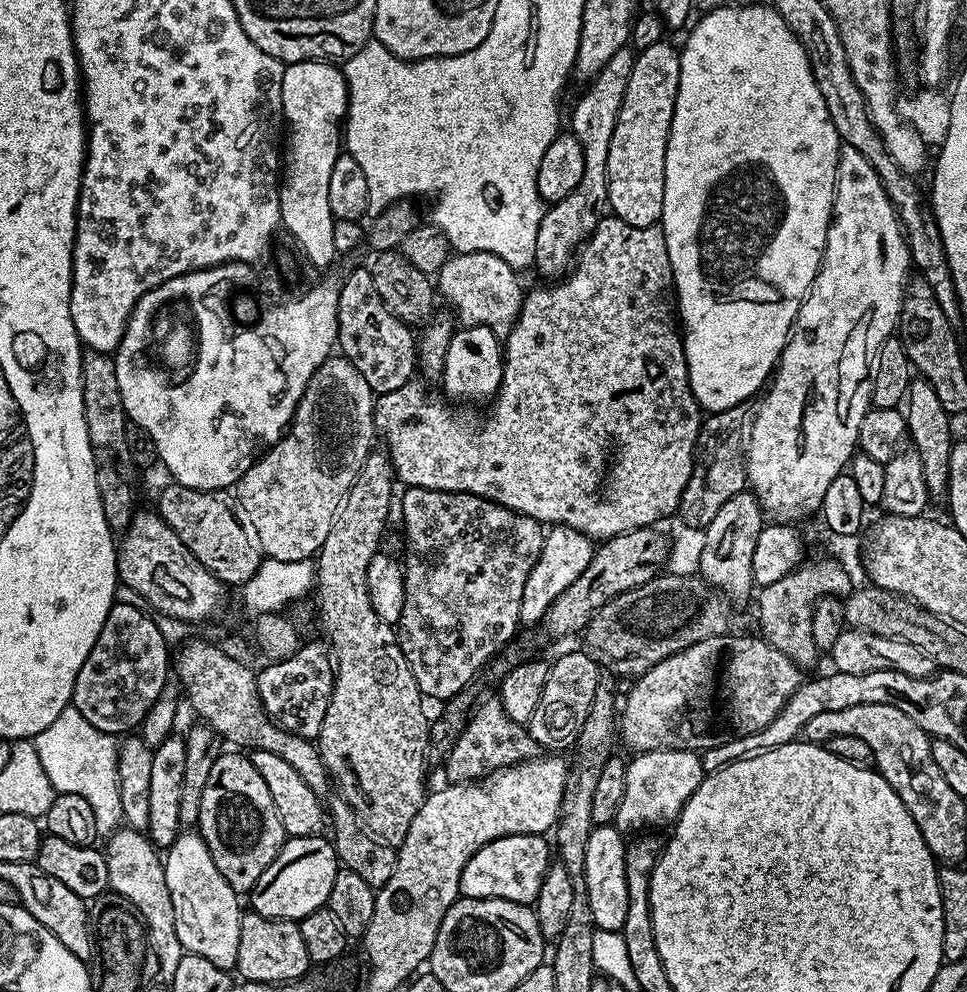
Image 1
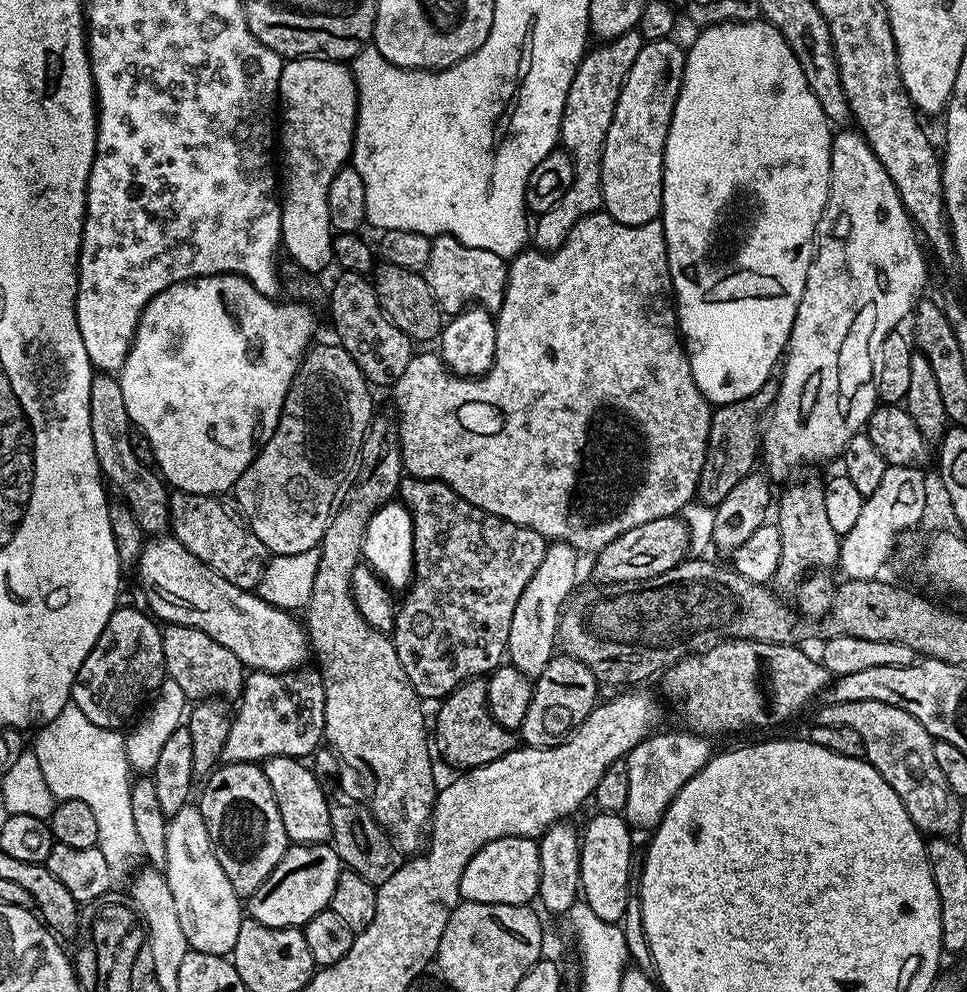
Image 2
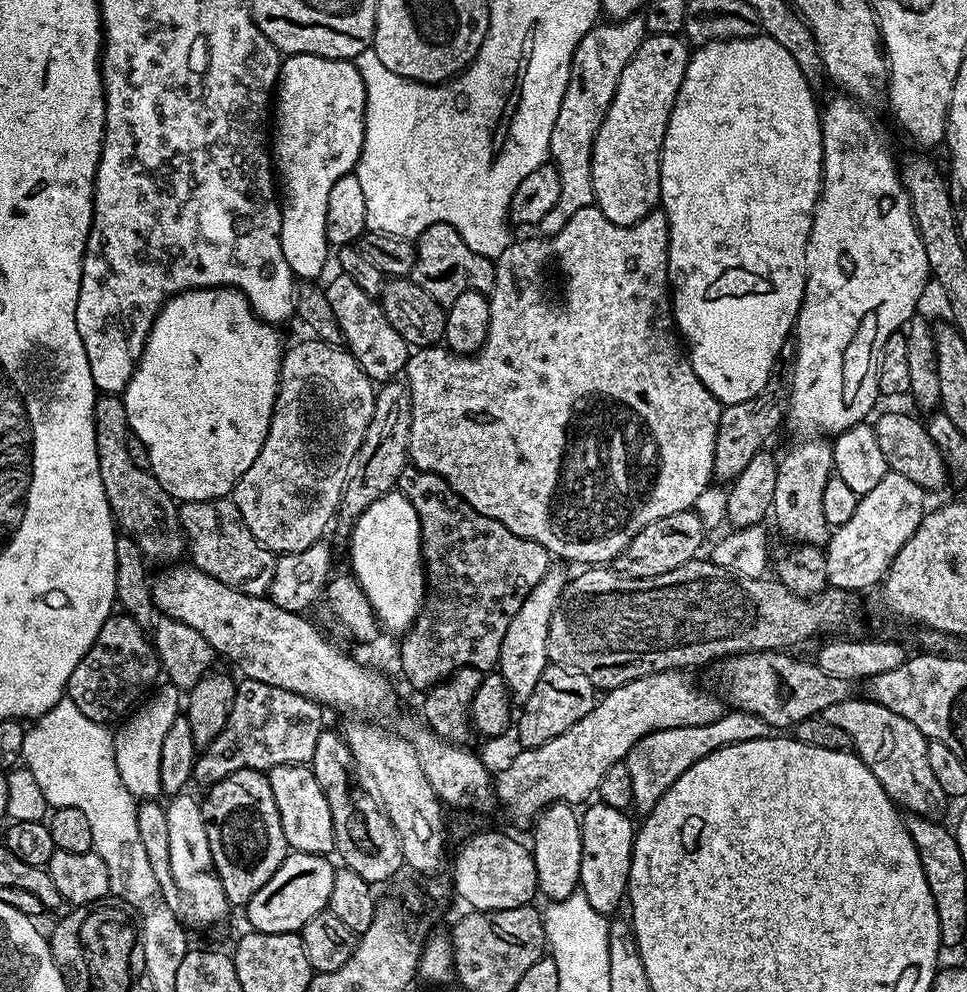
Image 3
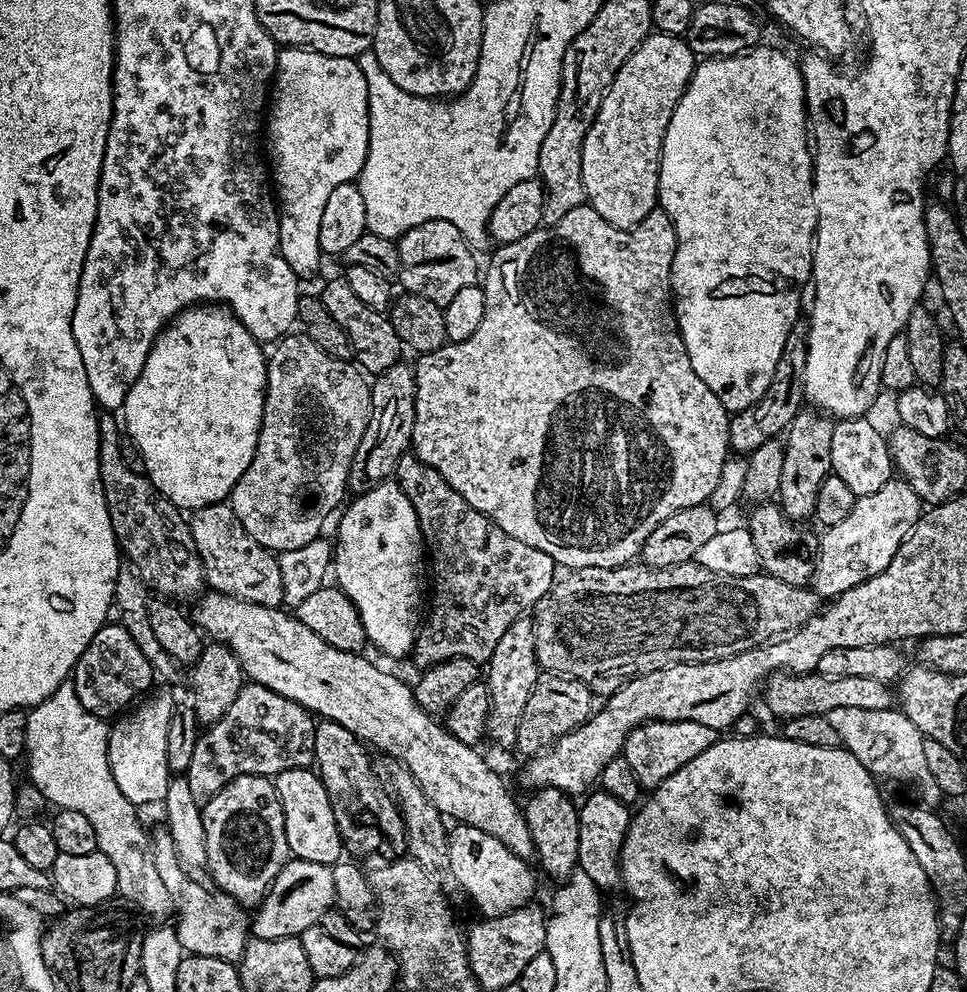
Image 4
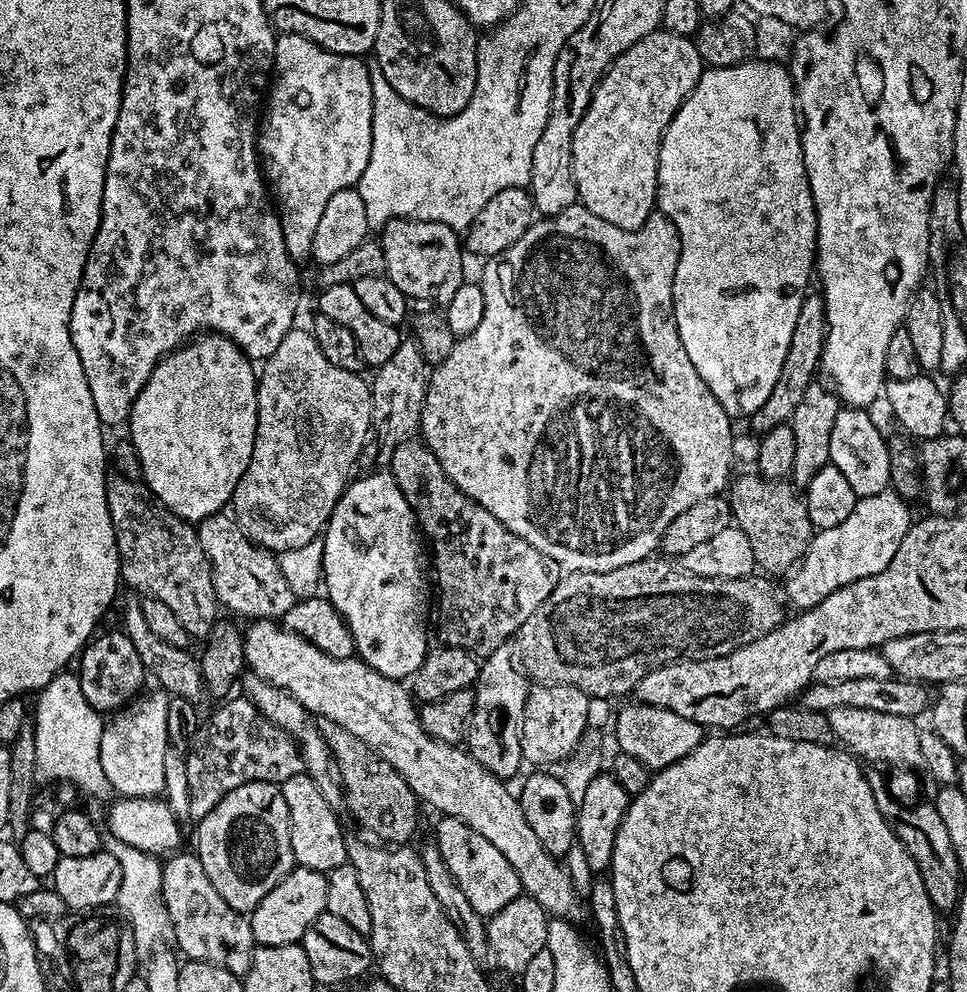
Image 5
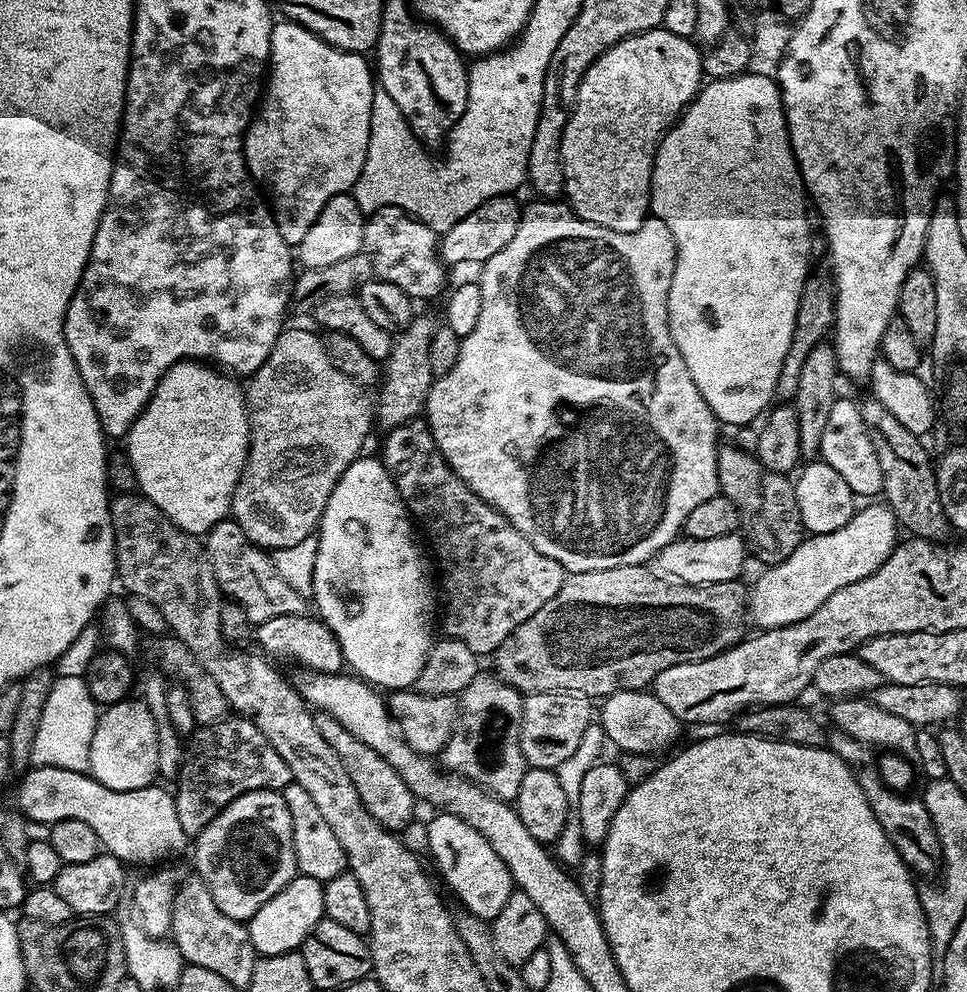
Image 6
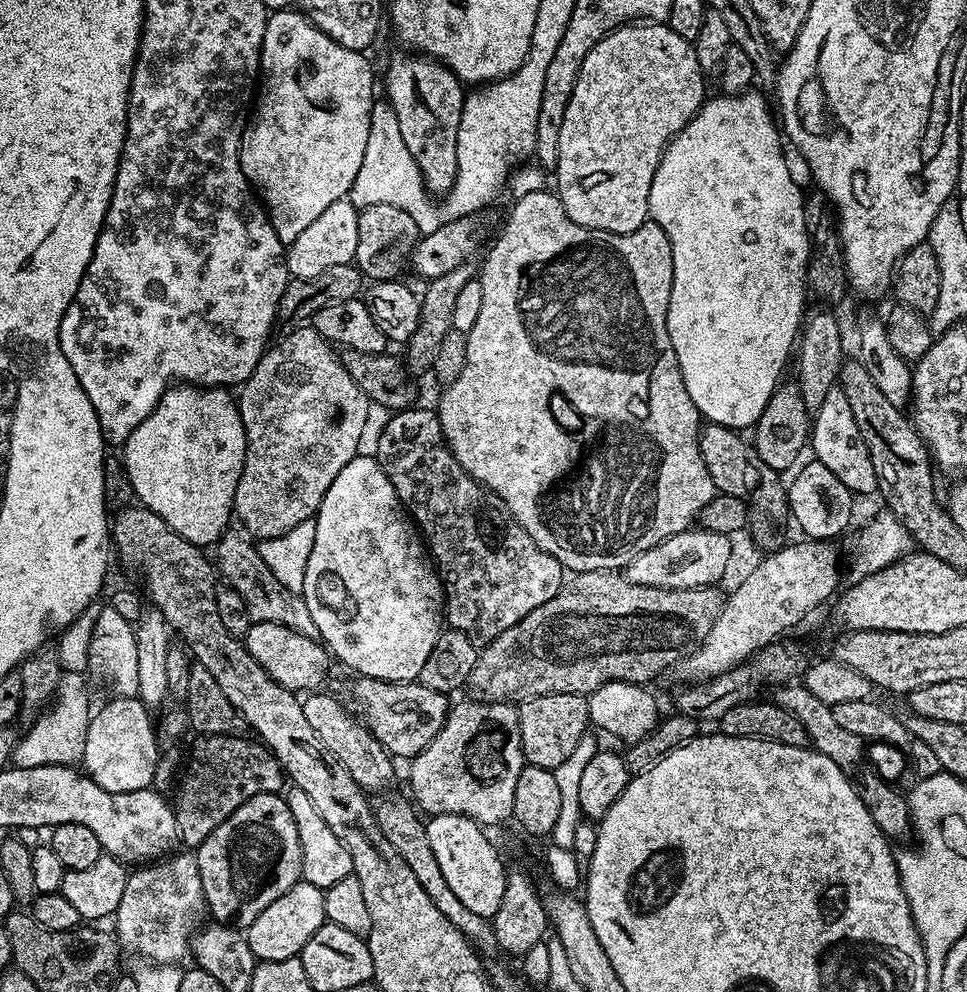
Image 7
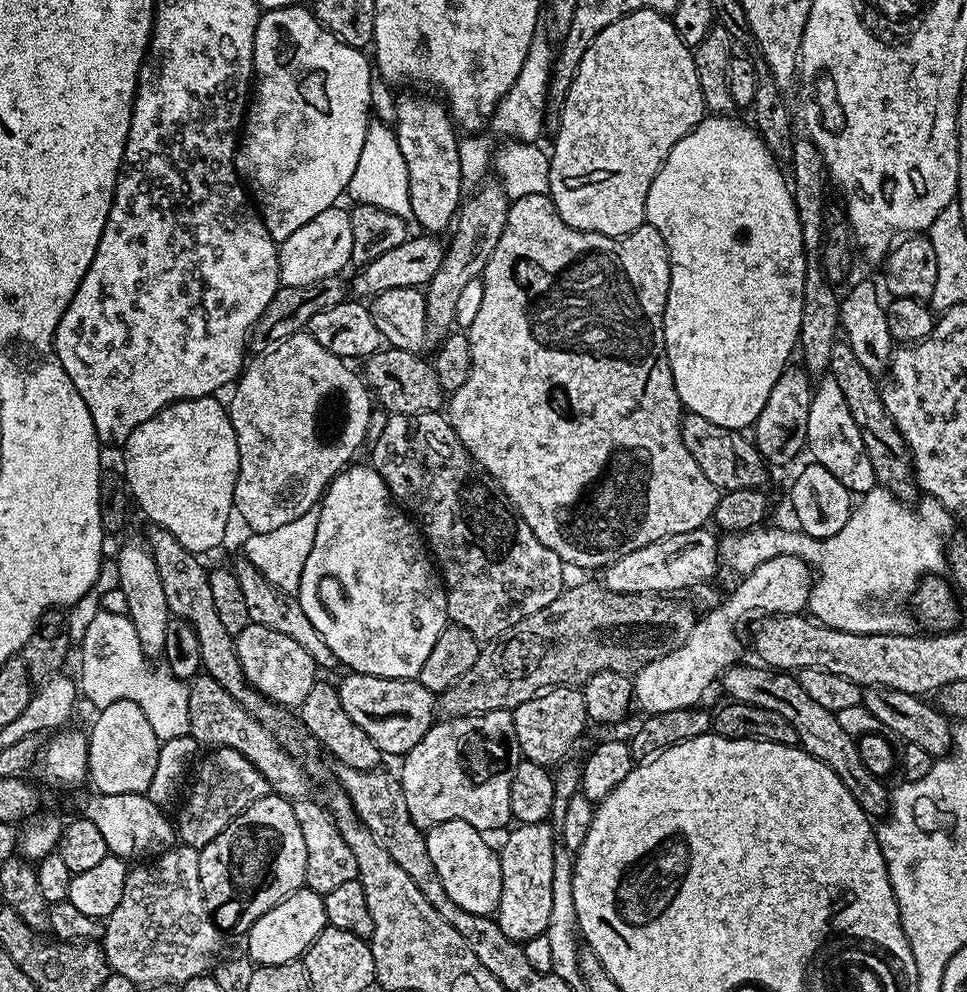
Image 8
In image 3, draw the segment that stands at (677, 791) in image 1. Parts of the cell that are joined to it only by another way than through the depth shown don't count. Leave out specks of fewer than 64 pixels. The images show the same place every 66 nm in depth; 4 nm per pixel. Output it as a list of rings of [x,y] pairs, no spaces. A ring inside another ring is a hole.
[[[739,710],[725,711],[724,715],[706,726],[682,726],[651,732],[628,751],[626,763],[630,770],[630,782],[634,782],[633,805],[637,809],[640,807],[641,813],[651,812],[652,807],[662,798],[662,794],[666,794],[666,790],[670,790],[670,786],[678,782],[678,778],[682,778],[682,774],[686,774],[686,770],[694,766],[694,762],[706,758],[706,754],[743,740],[761,740],[773,735],[773,732],[772,725],[758,718],[758,714]]]

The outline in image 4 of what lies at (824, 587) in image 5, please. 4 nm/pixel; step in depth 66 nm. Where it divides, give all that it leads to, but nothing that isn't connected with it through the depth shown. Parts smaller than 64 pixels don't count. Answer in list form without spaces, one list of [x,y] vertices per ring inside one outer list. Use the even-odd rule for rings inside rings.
[[[902,478],[888,480],[874,494],[857,496],[850,514],[832,528],[824,528],[819,537],[810,581],[812,591],[821,598],[835,598],[886,570],[890,558],[894,558],[898,546],[902,546],[918,522],[921,511],[918,494]]]

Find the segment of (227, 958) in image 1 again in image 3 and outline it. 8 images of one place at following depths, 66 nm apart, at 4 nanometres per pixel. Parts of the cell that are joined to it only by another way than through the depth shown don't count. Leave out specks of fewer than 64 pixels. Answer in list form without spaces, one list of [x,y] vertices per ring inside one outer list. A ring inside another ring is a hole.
[[[190,792],[173,796],[167,803],[164,809],[167,814],[166,826],[169,827],[170,870],[175,884],[181,895],[190,900],[190,912],[198,923],[216,924],[225,918],[230,911],[230,905],[225,891],[222,890],[221,880],[214,871],[201,803]]]

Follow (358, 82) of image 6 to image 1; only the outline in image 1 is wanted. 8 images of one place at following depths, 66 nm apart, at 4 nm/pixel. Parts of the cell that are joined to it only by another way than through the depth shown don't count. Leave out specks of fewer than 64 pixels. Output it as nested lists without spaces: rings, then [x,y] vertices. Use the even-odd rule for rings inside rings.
[[[303,60],[297,64],[290,64],[285,67],[282,78],[282,110],[284,111],[283,123],[286,125],[286,151],[282,156],[282,179],[280,180],[280,219],[287,235],[296,242],[297,248],[303,252],[313,269],[324,268],[338,254],[334,246],[334,217],[330,210],[330,173],[334,170],[334,162],[342,154],[342,125],[348,111],[348,87],[344,81],[344,73],[335,63],[322,60]]]

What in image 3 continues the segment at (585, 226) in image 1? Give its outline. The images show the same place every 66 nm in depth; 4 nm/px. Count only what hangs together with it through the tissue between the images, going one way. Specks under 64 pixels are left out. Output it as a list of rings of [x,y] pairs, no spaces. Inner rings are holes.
[[[637,14],[627,16],[625,20],[597,23],[584,35],[582,42],[578,42],[570,66],[570,82],[566,82],[566,94],[562,94],[562,106],[558,106],[554,130],[550,130],[548,155],[562,178],[562,190],[558,194],[558,202],[554,202],[554,207],[538,225],[543,235],[558,234],[558,230],[578,214],[578,210],[593,207],[596,195],[592,181],[592,151],[596,131],[606,118],[606,110],[610,110],[622,70],[626,70],[630,58],[634,58],[647,35],[649,31],[644,25],[643,15]]]

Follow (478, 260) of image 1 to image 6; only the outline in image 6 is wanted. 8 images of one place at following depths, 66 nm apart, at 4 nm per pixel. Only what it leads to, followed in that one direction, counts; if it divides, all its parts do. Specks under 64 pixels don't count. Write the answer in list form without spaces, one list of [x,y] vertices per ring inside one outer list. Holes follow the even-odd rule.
[[[382,206],[365,219],[362,251],[370,258],[375,279],[398,286],[413,301],[432,300],[440,291],[445,291],[446,265],[440,258],[436,229],[409,216],[398,206]]]

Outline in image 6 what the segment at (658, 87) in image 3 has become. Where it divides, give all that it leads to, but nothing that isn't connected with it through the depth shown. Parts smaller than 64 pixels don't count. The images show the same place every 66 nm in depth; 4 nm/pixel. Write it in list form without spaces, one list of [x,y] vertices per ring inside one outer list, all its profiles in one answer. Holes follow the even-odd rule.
[[[664,27],[652,28],[649,32],[638,32],[634,36],[626,37],[622,42],[610,46],[610,50],[603,52],[586,70],[582,82],[578,86],[578,98],[576,105],[568,114],[566,130],[562,134],[562,146],[560,147],[560,157],[564,167],[564,191],[567,203],[576,215],[582,217],[586,222],[594,222],[598,226],[606,226],[606,230],[618,230],[622,234],[636,232],[638,226],[647,220],[650,215],[650,201],[652,199],[652,168],[656,164],[656,150],[660,146],[660,141],[664,139],[668,129],[680,119],[681,112],[691,104],[692,99],[702,87],[702,77],[704,76],[704,66],[702,63],[702,52],[699,47],[689,37],[670,34],[670,30]]]

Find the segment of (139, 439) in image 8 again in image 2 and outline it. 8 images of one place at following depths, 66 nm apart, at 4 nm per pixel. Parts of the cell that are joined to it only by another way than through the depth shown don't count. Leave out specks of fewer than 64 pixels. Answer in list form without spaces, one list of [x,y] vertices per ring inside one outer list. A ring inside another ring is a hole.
[[[200,276],[197,280],[183,280],[180,284],[175,284],[170,286],[166,290],[162,290],[158,295],[152,299],[151,302],[147,304],[143,312],[140,314],[140,321],[136,327],[136,337],[132,340],[132,349],[128,352],[128,357],[126,362],[121,366],[118,379],[120,385],[122,386],[122,399],[126,402],[126,414],[128,415],[129,421],[139,431],[144,432],[146,438],[150,440],[150,446],[153,447],[155,467],[158,469],[159,475],[163,477],[165,481],[175,491],[178,492],[189,492],[190,494],[206,494],[207,496],[215,496],[217,494],[228,494],[235,489],[238,478],[242,478],[242,474],[250,466],[250,462],[256,456],[257,452],[264,447],[264,443],[268,441],[270,437],[274,434],[274,430],[278,426],[280,421],[280,415],[284,409],[284,403],[286,402],[286,394],[290,390],[292,385],[292,379],[296,377],[296,371],[299,370],[300,365],[310,347],[313,343],[312,335],[316,332],[316,316],[307,308],[307,303],[304,302],[288,302],[292,304],[276,304],[277,302],[271,296],[264,296],[262,293],[257,292],[255,286],[249,282],[245,276]]]

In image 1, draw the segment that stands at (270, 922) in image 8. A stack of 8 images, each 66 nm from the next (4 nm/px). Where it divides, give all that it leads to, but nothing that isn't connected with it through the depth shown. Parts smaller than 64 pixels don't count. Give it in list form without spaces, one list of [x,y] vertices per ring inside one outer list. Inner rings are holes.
[[[324,834],[315,836],[294,836],[285,839],[284,844],[278,850],[274,862],[262,870],[262,878],[253,886],[250,893],[251,909],[268,918],[275,920],[294,920],[300,921],[306,918],[314,910],[325,907],[330,894],[330,886],[334,886],[334,878],[338,871],[338,855],[333,841],[324,837]]]

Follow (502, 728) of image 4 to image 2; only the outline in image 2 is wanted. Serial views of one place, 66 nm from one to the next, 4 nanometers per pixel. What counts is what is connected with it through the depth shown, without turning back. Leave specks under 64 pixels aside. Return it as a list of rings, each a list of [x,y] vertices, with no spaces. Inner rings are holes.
[[[567,546],[545,547],[544,557],[534,570],[534,578],[526,582],[526,590],[522,590],[522,598],[518,598],[518,606],[514,606],[514,618],[510,618],[510,638],[508,639],[507,659],[522,674],[535,678],[546,670],[558,648],[560,630],[560,613],[568,602],[568,597],[577,591],[575,548]]]

